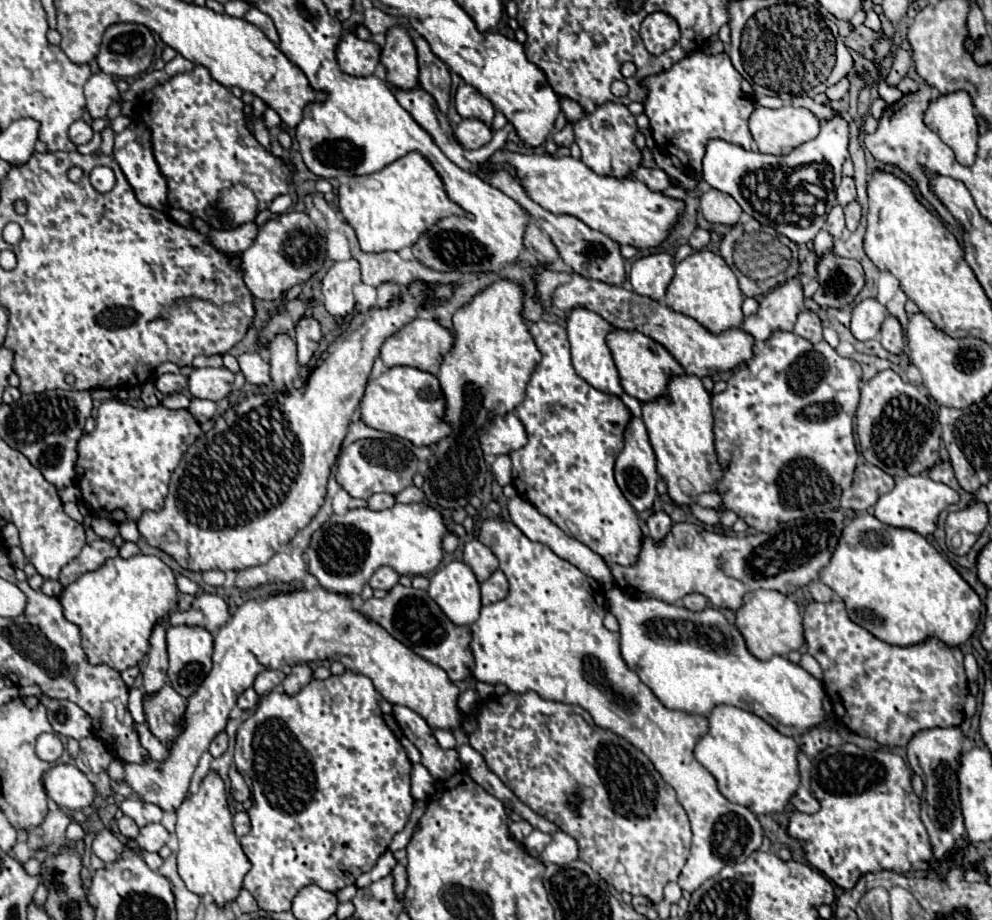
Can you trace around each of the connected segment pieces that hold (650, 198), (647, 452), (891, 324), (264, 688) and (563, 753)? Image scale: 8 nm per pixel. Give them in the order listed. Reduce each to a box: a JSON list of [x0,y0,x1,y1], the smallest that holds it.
[[488,150,684,248],[614,418,658,512],[880,316,904,356],[254,670,286,696],[470,692,692,904]]

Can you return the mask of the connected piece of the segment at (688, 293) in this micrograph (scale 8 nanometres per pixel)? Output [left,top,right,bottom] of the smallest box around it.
[666,250,744,334]

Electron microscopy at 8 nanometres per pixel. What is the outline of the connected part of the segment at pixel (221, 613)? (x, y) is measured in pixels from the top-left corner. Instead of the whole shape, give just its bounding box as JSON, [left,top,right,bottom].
[170,594,230,634]

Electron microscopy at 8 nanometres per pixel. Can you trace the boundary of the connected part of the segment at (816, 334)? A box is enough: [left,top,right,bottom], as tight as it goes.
[794,312,822,342]

